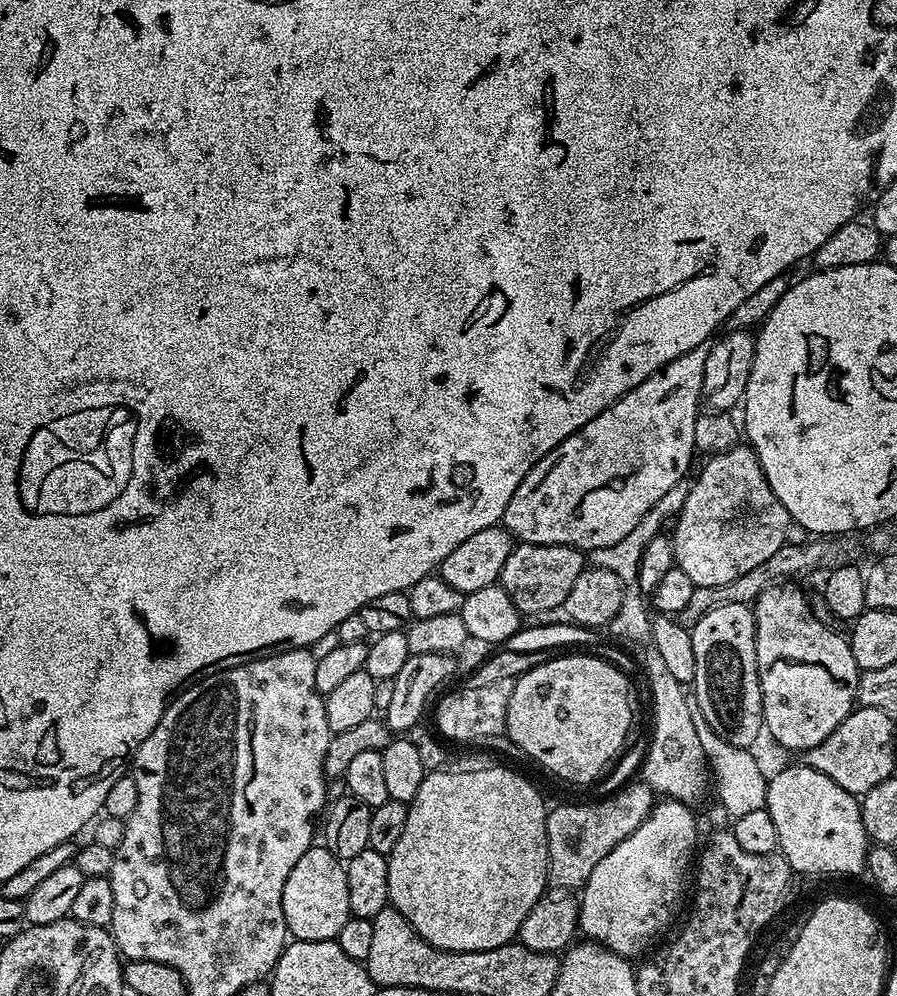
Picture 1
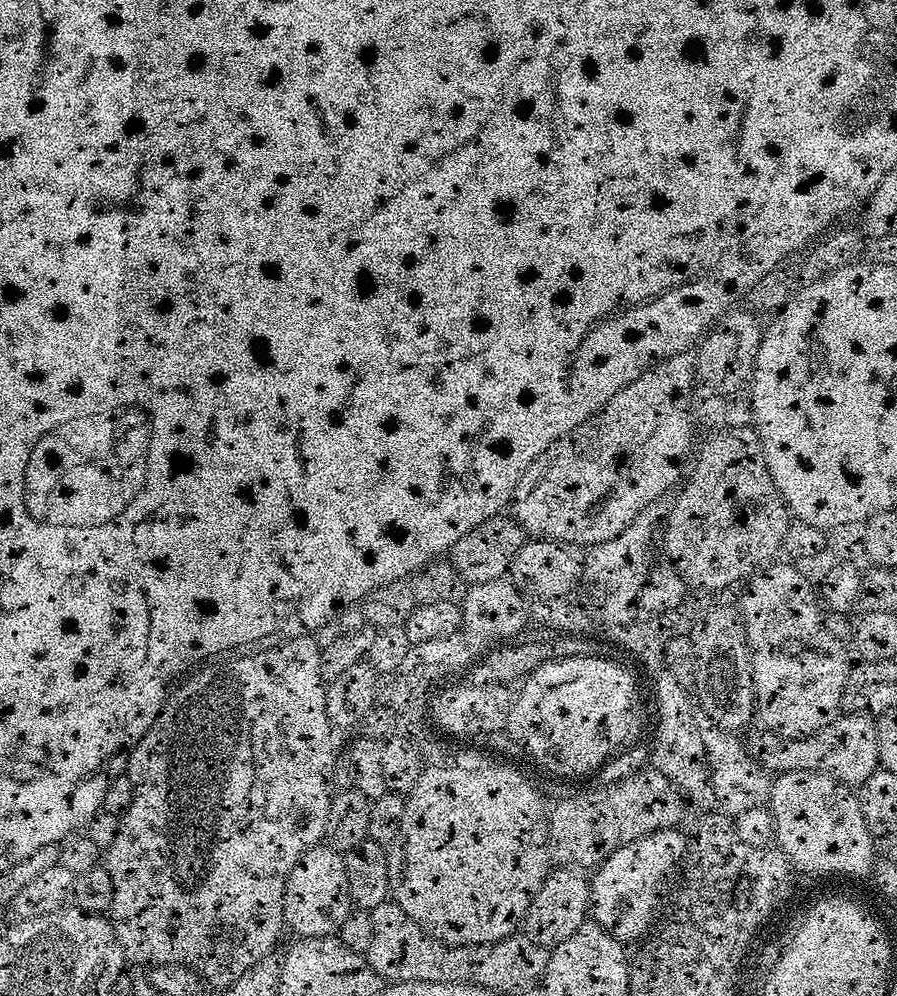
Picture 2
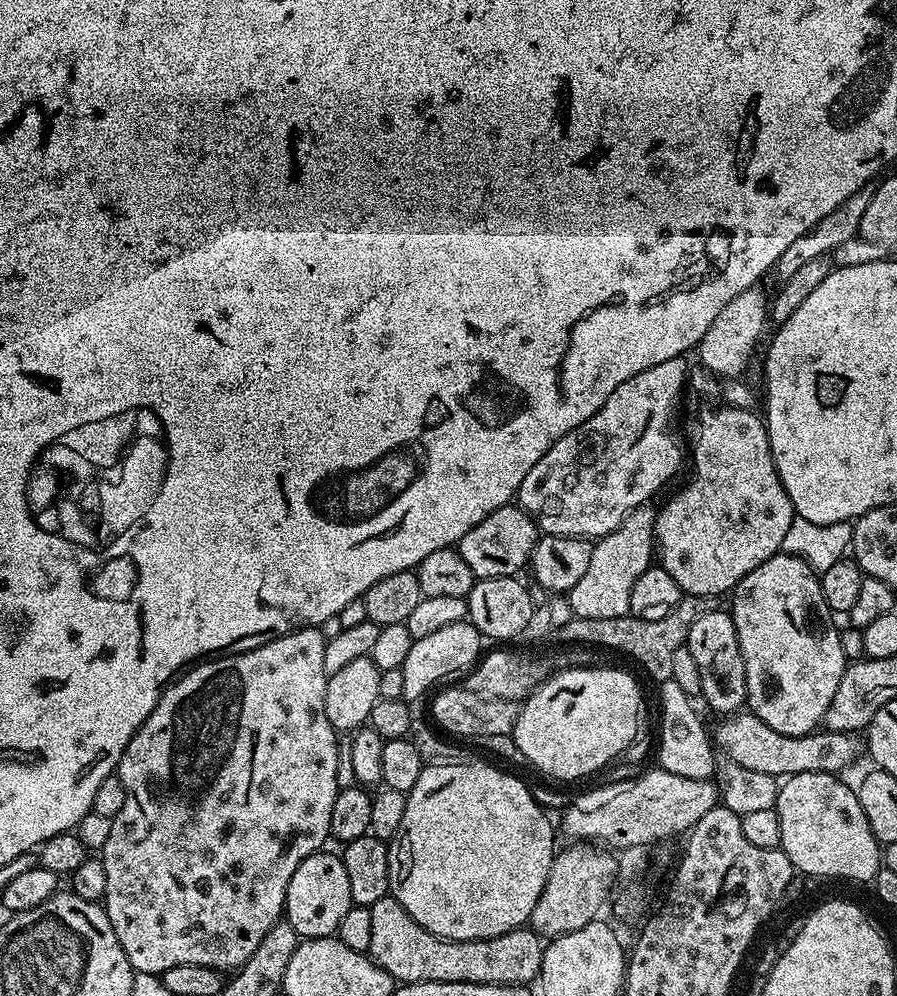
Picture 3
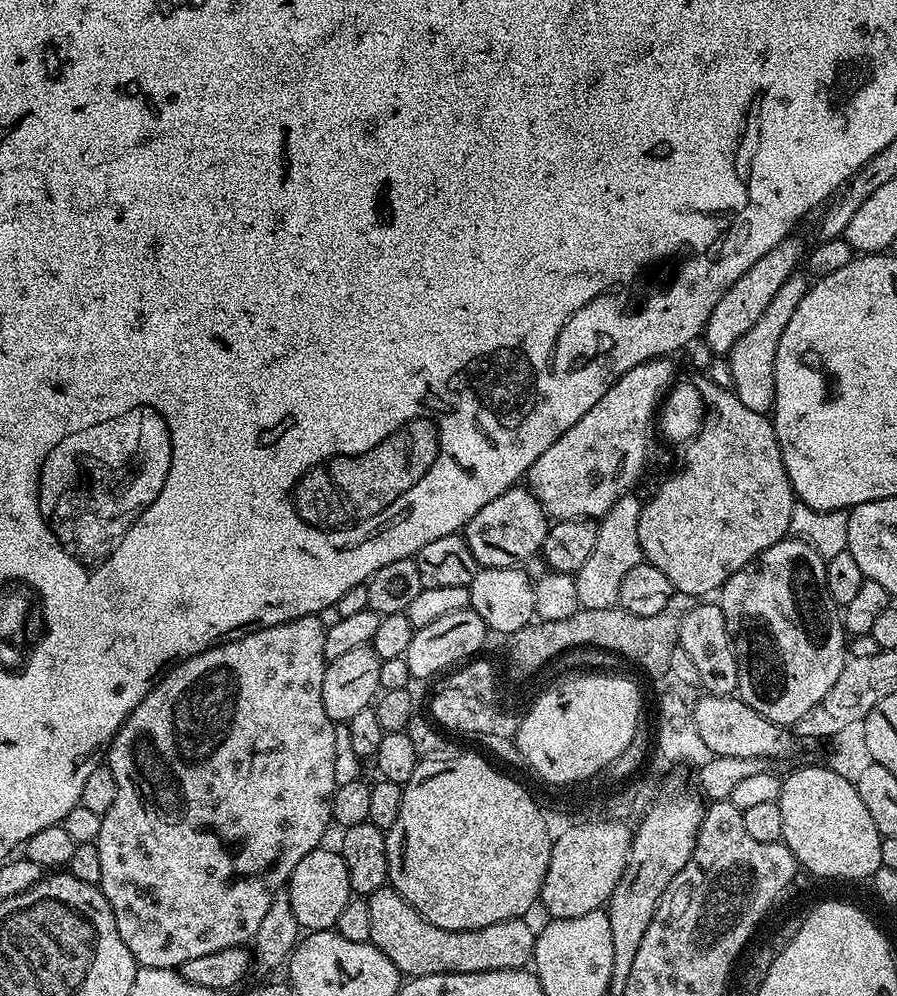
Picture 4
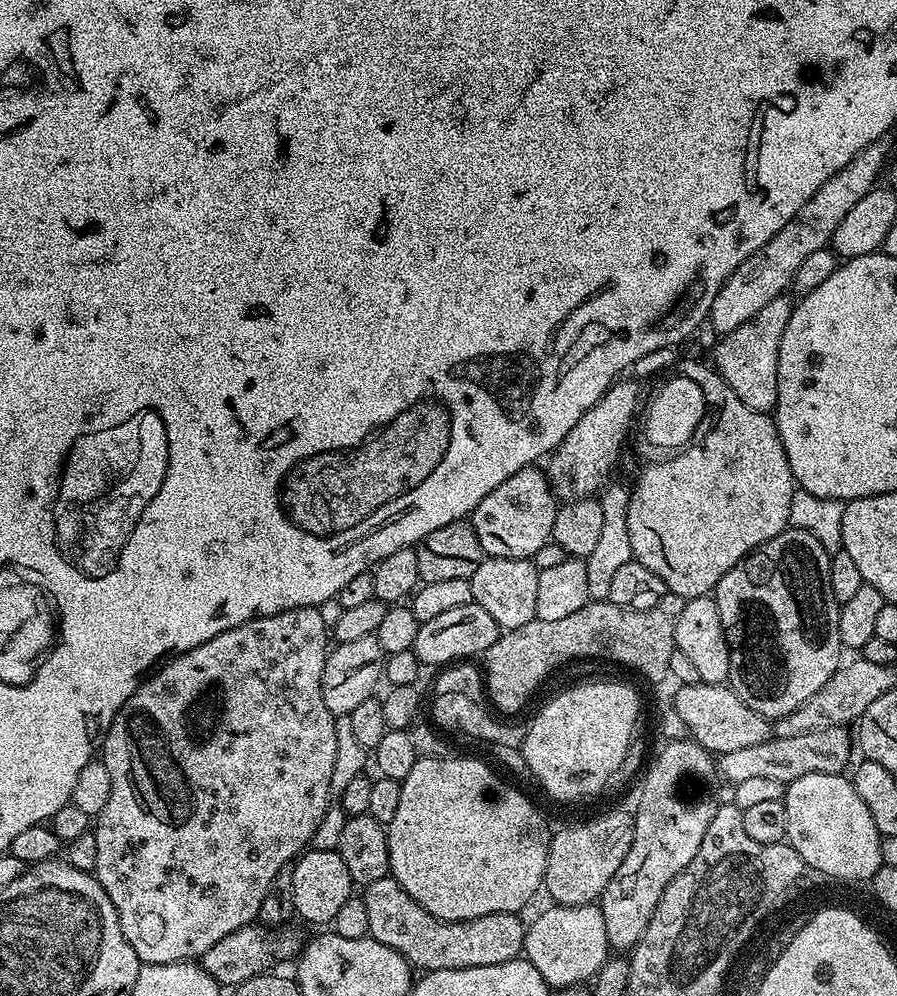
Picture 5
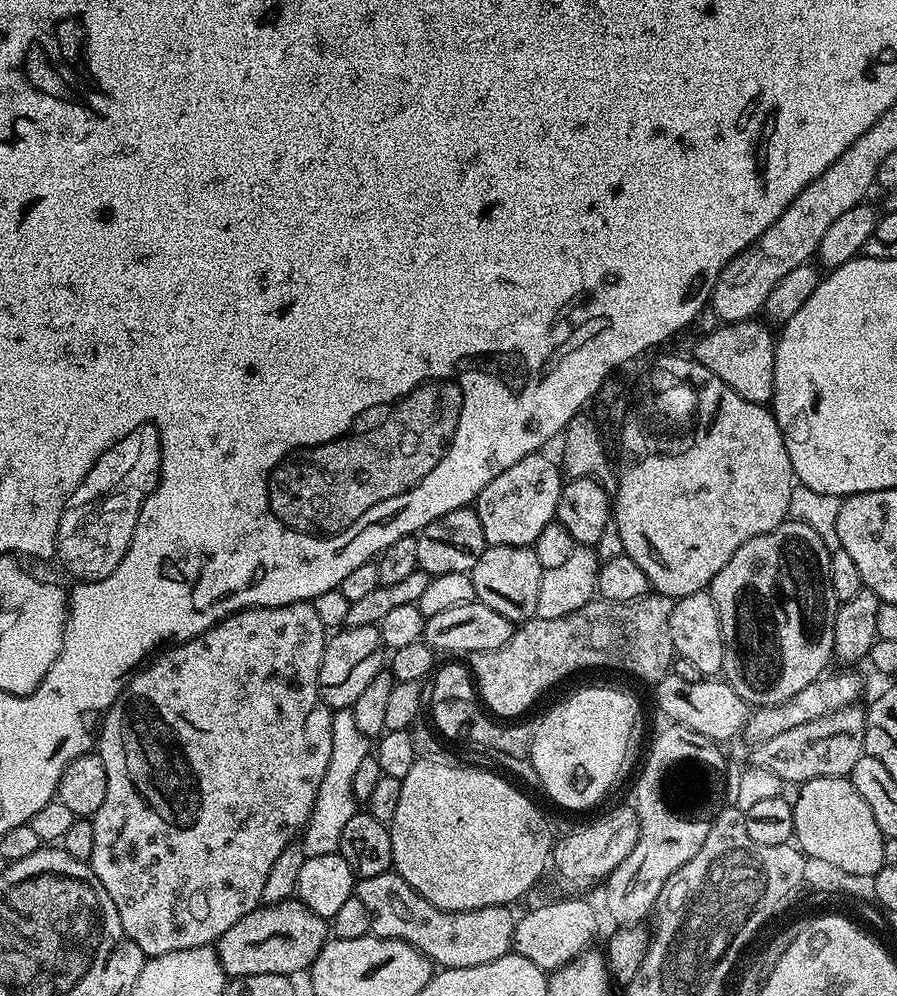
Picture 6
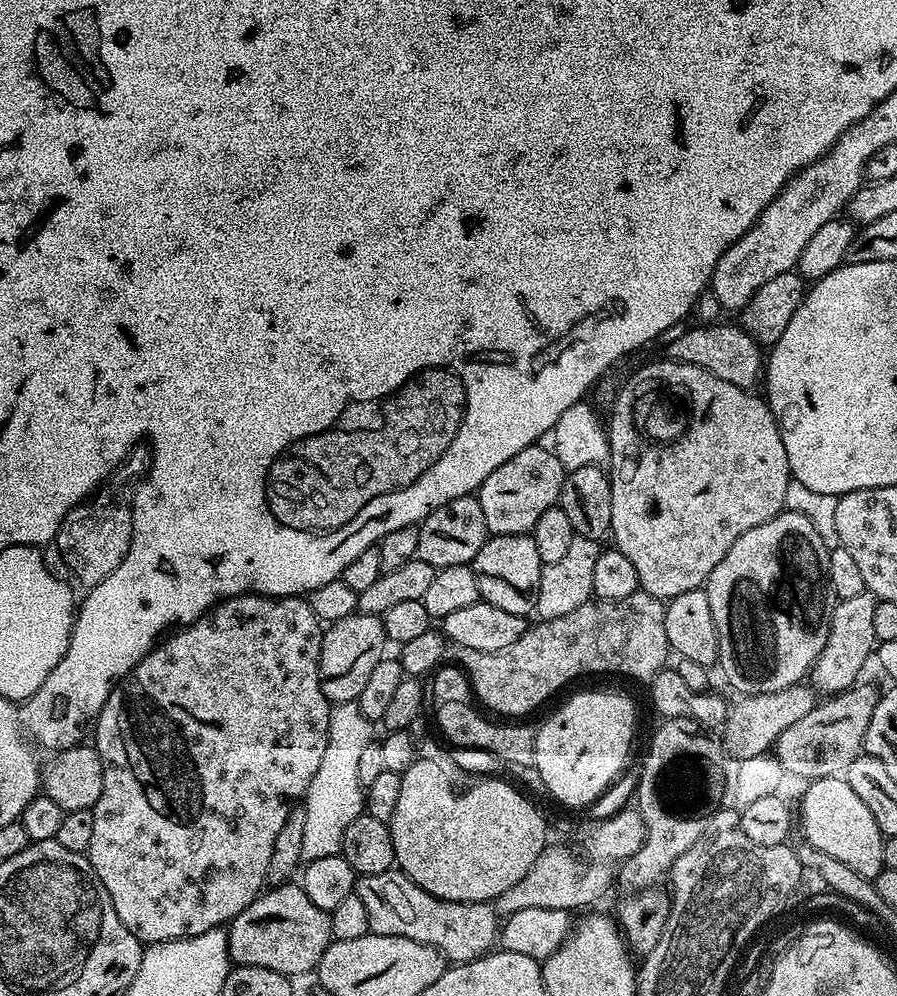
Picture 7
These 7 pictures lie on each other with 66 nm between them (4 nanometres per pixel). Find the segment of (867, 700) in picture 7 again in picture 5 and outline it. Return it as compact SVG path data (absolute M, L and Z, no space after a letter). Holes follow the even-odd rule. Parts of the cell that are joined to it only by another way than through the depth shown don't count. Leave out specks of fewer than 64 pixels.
M823 728L794 738L776 736L763 740L761 744L746 746L743 750L719 753L718 772L729 780L732 786L746 782L749 778L774 778L774 782L787 786L806 774L840 774L845 771L848 759L854 752L854 740L848 737L849 729Z

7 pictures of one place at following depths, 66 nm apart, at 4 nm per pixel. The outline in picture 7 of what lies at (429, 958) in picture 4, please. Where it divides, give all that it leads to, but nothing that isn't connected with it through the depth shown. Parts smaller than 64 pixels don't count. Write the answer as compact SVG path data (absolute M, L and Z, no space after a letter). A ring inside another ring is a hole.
M399 870L357 876L354 895L362 898L363 904L366 905L366 914L370 917L368 930L371 935L410 938L414 942L434 946L444 955L445 961L456 964L467 964L468 961L476 960L493 951L502 927L501 917L491 903L450 902L442 898L434 898L434 894L426 894L426 890L422 890L422 886L415 884L409 876Z

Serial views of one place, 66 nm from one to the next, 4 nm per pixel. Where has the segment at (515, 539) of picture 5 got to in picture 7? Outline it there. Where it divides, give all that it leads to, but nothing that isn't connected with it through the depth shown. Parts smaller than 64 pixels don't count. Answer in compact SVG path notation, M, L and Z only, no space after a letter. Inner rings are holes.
M539 443L531 444L526 450L514 454L510 462L502 462L502 466L498 466L498 470L494 470L494 474L490 474L490 478L486 478L486 482L482 482L482 486L478 489L482 514L486 518L486 526L491 535L522 536L531 533L543 512L558 504L566 471L551 447L540 447Z

